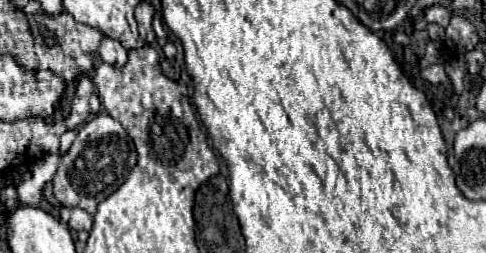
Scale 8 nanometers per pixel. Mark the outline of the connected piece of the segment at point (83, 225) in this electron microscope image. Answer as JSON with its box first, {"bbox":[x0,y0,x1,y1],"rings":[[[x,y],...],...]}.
{"bbox":[61,207,93,231],"rings":[[[63,207],[61,209],[61,221],[75,231],[89,231],[93,225],[93,217],[79,207],[73,207],[73,209]]]}

